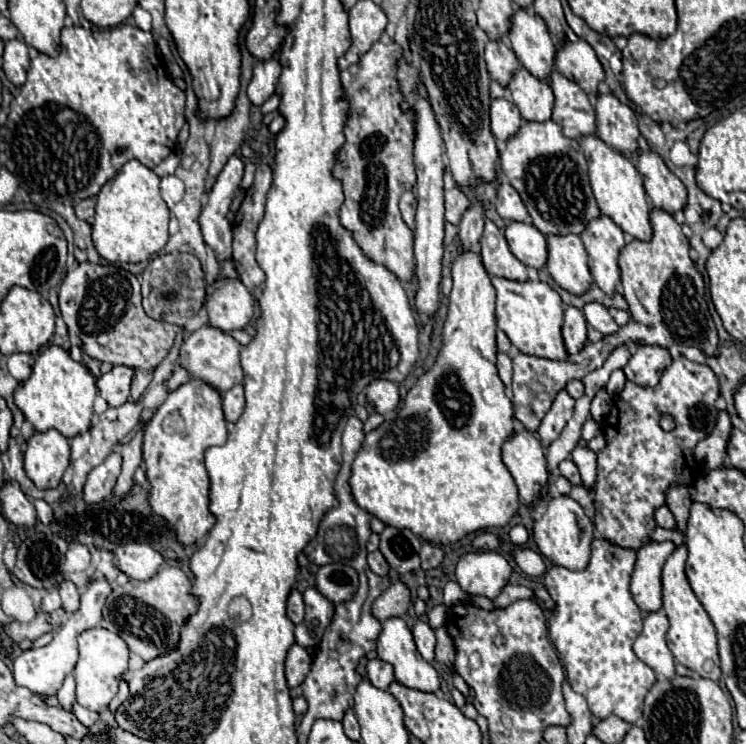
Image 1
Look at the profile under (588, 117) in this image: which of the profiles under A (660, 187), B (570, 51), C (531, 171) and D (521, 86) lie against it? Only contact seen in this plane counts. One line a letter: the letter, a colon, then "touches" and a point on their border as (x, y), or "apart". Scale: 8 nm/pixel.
A: apart
B: touches (573, 81)
C: touches (562, 130)
D: touches (553, 98)

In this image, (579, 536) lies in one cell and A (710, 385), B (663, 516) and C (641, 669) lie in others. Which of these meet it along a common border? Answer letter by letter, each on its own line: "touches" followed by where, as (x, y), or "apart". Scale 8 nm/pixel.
A: touches (593, 527)
B: apart
C: touches (586, 564)

